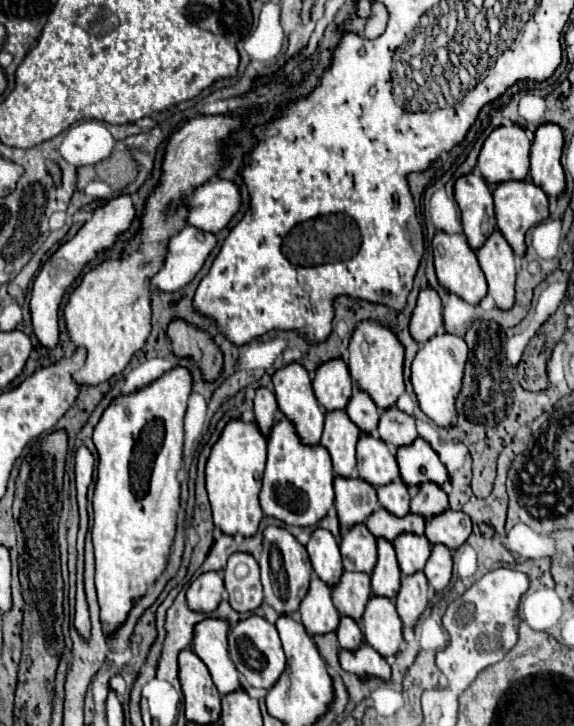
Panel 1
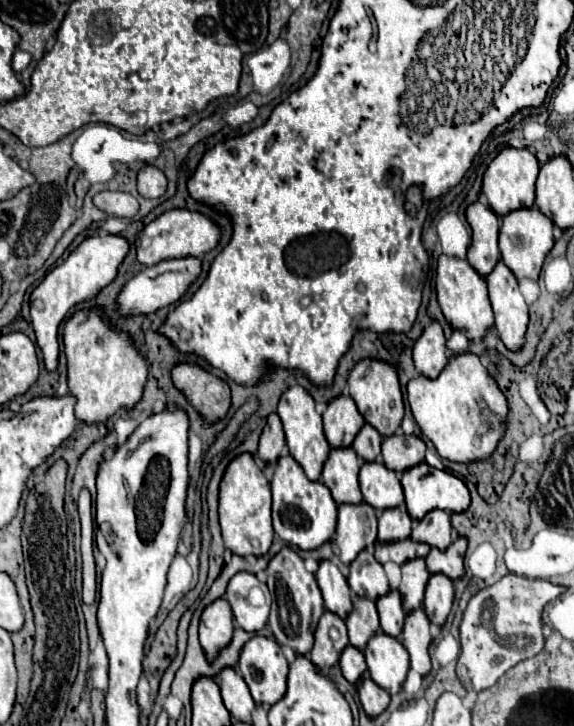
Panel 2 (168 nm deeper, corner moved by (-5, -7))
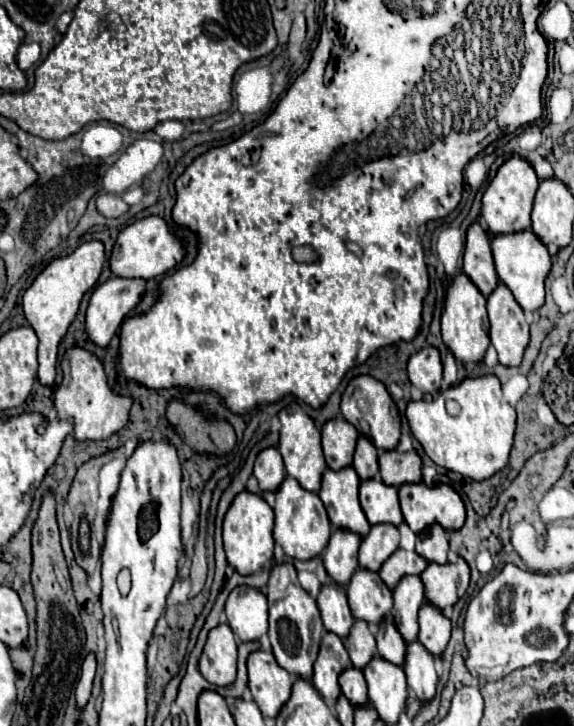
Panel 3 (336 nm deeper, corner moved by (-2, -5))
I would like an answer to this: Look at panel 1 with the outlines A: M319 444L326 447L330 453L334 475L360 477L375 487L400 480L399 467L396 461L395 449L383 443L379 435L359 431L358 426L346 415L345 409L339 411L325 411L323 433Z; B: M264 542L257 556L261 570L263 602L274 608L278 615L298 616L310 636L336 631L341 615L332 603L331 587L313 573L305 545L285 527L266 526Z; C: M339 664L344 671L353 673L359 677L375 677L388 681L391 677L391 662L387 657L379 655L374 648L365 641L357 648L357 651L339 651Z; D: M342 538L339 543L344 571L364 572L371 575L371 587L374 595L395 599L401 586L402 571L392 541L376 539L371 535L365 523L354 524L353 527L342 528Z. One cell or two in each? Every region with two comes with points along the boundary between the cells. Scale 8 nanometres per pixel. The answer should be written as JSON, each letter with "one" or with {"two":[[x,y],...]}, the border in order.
{"A":{"two":[[361,432],[356,441],[355,454],[356,473],[358,475]]},"B":{"two":[[313,573],[310,576],[307,591],[298,605],[298,615]]},"C":"one","D":{"two":[[377,539],[376,560],[371,575]]}}

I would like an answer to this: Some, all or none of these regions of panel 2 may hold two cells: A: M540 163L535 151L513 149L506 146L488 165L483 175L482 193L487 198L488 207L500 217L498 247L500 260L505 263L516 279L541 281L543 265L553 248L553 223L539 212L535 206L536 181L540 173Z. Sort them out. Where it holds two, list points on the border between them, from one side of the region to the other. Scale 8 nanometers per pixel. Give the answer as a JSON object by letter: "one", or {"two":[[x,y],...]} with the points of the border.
{"A":{"two":[[534,206],[530,208],[517,208],[500,217]]}}

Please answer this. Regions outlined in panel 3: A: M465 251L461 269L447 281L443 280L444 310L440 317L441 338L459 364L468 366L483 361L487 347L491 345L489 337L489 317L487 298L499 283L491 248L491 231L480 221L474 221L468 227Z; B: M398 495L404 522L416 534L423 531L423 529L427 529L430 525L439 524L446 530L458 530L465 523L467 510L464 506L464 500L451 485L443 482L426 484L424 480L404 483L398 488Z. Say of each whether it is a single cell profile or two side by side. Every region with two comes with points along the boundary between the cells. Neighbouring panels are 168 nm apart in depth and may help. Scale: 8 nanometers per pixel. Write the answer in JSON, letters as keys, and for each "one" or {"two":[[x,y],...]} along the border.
{"A":{"two":[[460,271],[471,280],[486,298]]},"B":"one"}

